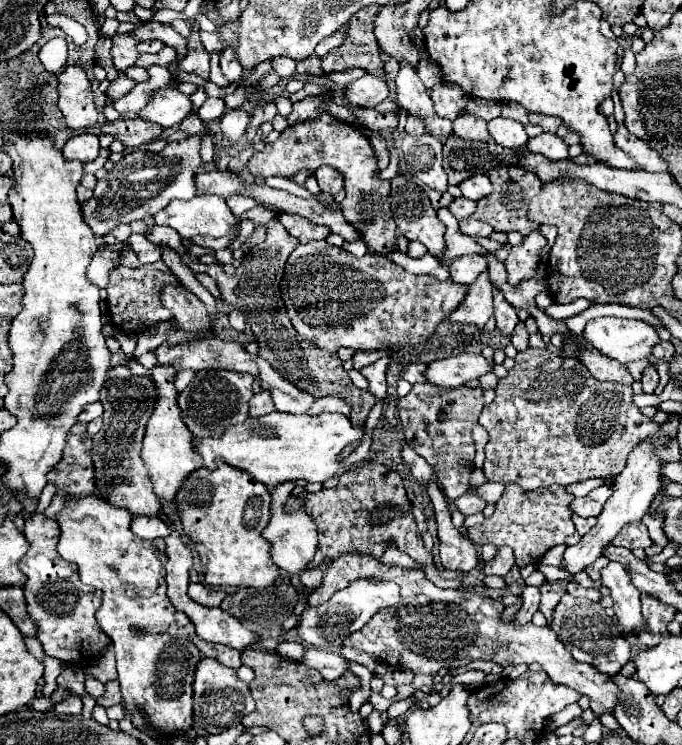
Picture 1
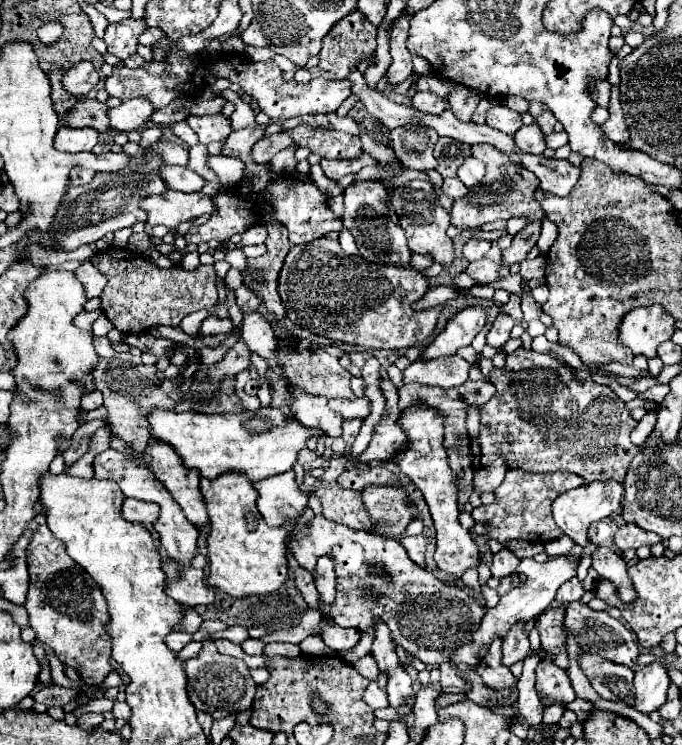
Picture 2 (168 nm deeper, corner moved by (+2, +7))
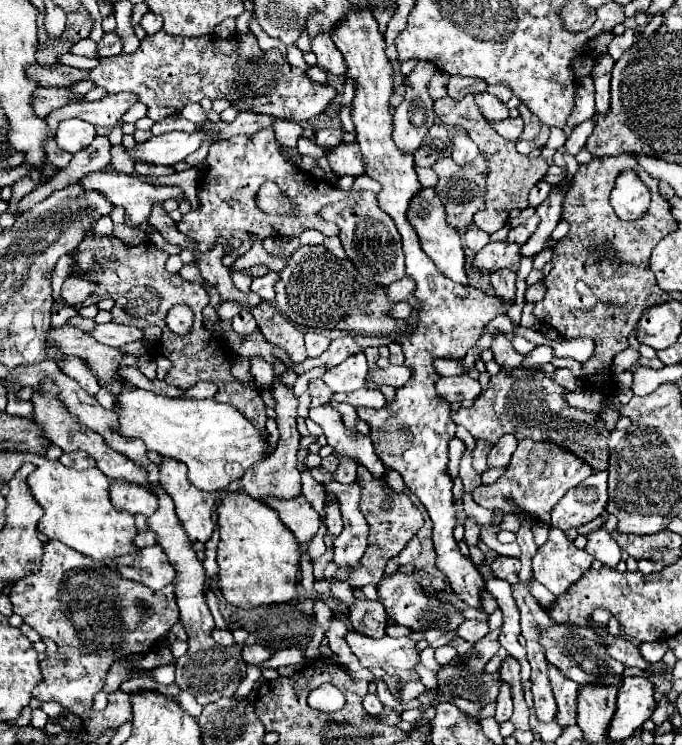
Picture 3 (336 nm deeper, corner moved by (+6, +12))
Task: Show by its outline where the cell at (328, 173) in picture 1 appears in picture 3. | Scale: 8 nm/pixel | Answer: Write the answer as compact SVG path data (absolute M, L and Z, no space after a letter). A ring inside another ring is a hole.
M358 142L342 144L342 146L338 146L334 152L330 152L326 158L328 158L330 168L332 168L338 176L344 176L344 174L362 176L362 174L366 172Z

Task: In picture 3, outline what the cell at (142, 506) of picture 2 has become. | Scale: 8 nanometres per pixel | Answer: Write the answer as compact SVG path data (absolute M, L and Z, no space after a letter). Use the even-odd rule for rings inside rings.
M116 480L112 482L110 496L114 508L118 508L120 512L150 516L158 508L158 498L146 488L138 488L136 484L118 484Z

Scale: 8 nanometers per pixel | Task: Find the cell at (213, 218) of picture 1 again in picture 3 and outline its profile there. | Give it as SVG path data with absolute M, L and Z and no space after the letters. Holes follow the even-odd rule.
M92 172L80 182L86 190L98 190L114 206L122 206L130 222L136 226L148 222L156 204L164 204L170 198L180 204L182 198L182 190L178 186L144 184L122 172Z

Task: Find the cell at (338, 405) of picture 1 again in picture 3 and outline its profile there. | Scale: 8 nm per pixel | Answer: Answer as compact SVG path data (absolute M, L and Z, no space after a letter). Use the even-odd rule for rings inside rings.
M360 388L356 392L348 394L334 394L332 402L346 402L352 406L364 406L364 408L382 408L386 404L384 396L380 390L370 390L370 388Z

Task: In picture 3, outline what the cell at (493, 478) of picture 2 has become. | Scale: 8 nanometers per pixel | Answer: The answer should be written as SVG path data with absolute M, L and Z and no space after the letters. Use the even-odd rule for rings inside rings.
M502 436L502 438L494 444L492 452L488 454L488 466L490 466L490 468L506 468L514 450L516 450L516 440L514 440L514 436Z

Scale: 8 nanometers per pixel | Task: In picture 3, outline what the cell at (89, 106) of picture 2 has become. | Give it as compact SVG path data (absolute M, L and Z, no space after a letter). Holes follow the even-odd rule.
M38 88L38 92L34 92L34 114L38 118L46 118L52 110L58 110L70 102L78 102L82 98L78 98L70 88Z

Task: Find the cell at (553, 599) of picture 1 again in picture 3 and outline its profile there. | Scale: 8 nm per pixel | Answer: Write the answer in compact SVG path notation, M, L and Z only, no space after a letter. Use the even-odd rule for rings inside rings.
M548 664L548 680L558 704L558 724L570 726L576 724L576 698L578 698L578 684L574 684L570 678L562 676L562 672L554 666Z

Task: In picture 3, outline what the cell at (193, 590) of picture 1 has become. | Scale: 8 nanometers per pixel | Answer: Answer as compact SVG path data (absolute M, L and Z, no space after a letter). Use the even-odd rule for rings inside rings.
M158 546L140 548L136 554L118 558L118 570L124 578L140 582L152 590L162 590L168 584L176 584L176 568Z

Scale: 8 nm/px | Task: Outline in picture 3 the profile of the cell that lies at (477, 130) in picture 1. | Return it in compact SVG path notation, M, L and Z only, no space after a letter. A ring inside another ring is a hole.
M450 76L448 80L448 96L452 100L462 100L466 94L480 94L488 88L484 80L474 80L474 78L462 78L462 76Z

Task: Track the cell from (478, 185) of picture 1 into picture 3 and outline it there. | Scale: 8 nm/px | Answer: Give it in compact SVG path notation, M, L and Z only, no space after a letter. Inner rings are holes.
M466 134L454 136L452 144L454 144L454 146L452 146L452 160L454 160L460 168L472 166L474 158L478 156L478 146L476 146Z

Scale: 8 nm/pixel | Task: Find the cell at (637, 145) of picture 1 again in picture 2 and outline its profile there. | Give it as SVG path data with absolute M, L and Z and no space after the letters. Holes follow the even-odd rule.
M612 85L612 89L610 89L610 105L608 105L610 119L600 129L602 129L602 133L610 141L614 141L614 143L626 143L628 141L628 129L626 129L622 107L620 107L620 101L618 99L620 99L618 85Z

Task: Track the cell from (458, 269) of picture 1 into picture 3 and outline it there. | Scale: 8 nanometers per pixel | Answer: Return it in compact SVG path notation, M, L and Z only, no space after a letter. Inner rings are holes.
M470 226L470 228L466 230L466 234L464 234L464 244L466 244L466 248L470 248L472 252L482 250L488 242L490 242L488 234L482 232L482 230L476 228L476 226Z

